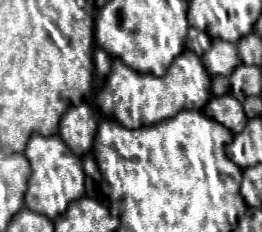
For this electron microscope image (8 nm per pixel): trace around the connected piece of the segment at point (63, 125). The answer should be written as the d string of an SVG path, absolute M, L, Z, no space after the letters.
M83 103L69 107L59 123L59 135L75 155L91 151L93 139L97 133L97 113L91 105Z

